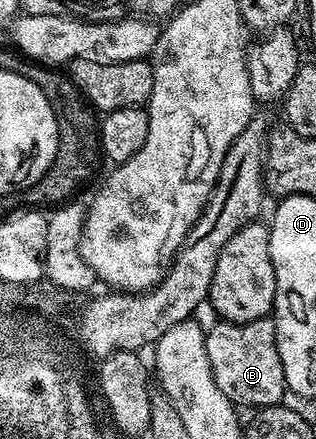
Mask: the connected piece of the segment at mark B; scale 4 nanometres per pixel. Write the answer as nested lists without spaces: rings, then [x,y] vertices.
[[[275,318],[249,323],[216,321],[206,331],[206,357],[210,357],[210,369],[218,389],[222,389],[222,393],[226,393],[228,400],[235,403],[237,408],[274,407],[286,395],[282,357],[276,344]]]

